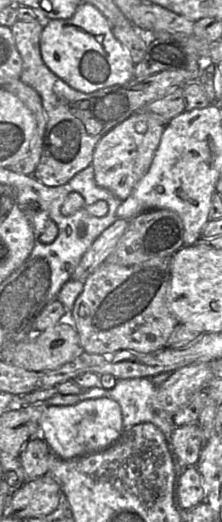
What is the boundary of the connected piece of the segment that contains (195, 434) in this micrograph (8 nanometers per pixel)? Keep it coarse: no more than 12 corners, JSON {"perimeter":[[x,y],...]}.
{"perimeter":[[198,424],[174,427],[181,465],[196,466],[205,444]]}

